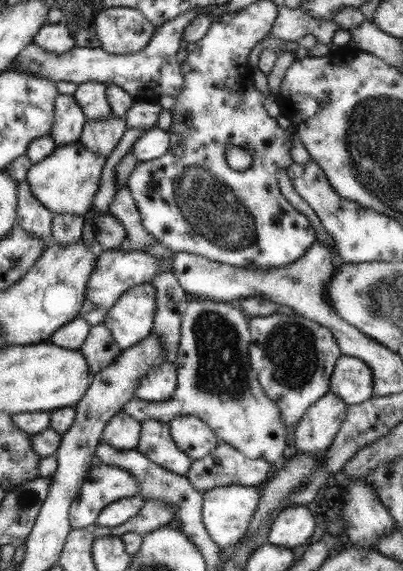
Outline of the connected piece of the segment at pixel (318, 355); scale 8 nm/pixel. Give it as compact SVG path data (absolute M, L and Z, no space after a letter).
M274 313L264 317L248 317L247 323L250 338L248 346L250 369L256 373L256 381L260 383L263 393L276 403L283 426L295 427L308 407L329 392L330 376L333 374L336 360L341 356L339 347L327 328L300 315Z

